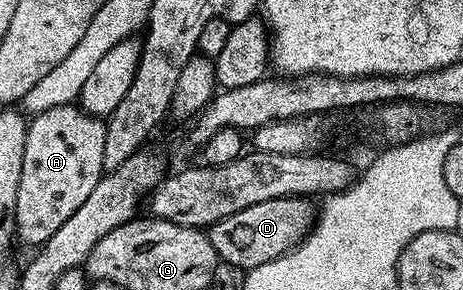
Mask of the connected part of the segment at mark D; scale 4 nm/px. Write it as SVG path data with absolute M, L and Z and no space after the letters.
M282 196L269 202L257 202L257 206L245 206L245 210L229 214L229 218L221 218L206 229L206 234L224 265L232 264L242 270L265 266L265 262L273 262L273 258L298 246L314 228L317 208L311 203L305 196Z

